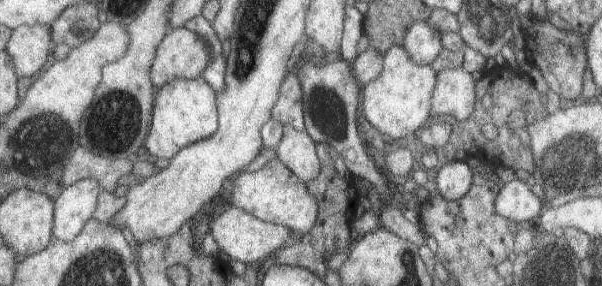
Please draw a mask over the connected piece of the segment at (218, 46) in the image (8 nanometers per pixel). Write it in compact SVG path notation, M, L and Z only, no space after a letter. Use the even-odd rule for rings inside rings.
M199 16L195 20L191 20L189 24L185 24L185 28L197 30L201 36L205 36L205 40L209 40L209 46L213 48L213 64L209 66L209 70L203 74L205 80L209 80L209 84L213 84L213 88L217 88L217 92L223 92L227 88L227 80L229 80L229 60L223 58L223 38L219 36L215 22L209 22L205 16Z

